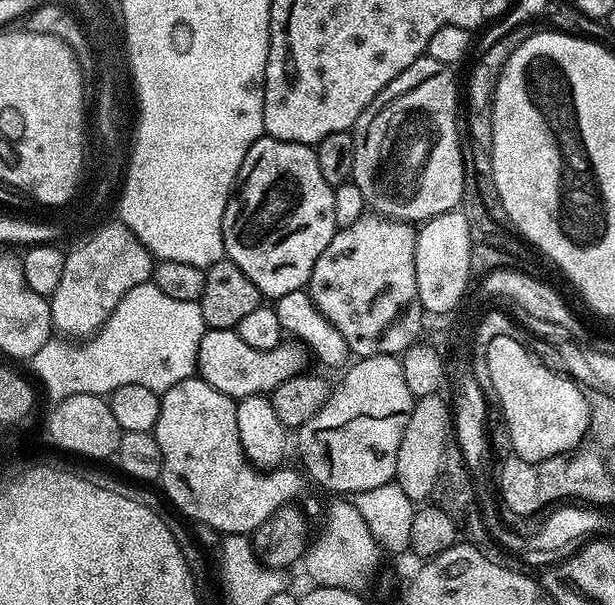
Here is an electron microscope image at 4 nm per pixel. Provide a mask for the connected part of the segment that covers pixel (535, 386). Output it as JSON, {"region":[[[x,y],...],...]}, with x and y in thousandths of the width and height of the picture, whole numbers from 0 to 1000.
{"region":[[[829,554],[805,555],[790,575],[795,605],[790,625],[826,696],[826,724],[839,742],[834,744],[837,755],[881,764],[922,752],[950,729],[950,716],[956,712],[954,661],[950,645],[930,625],[911,615],[902,618],[852,570]]]}

